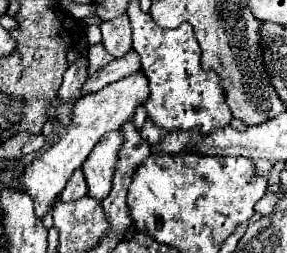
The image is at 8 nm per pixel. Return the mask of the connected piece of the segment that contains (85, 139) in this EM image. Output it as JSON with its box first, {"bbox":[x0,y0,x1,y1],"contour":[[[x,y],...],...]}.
{"bbox":[18,72,148,218],"contour":[[[142,72],[130,74],[114,84],[108,84],[96,94],[88,94],[80,98],[78,104],[72,108],[72,124],[66,126],[66,132],[58,138],[58,142],[48,148],[40,158],[32,160],[28,166],[24,166],[24,172],[18,176],[18,186],[22,192],[26,192],[36,206],[36,218],[44,218],[60,192],[64,190],[68,178],[72,172],[82,166],[82,162],[88,158],[90,150],[98,144],[102,134],[118,130],[128,118],[134,116],[136,106],[146,102],[148,98],[148,80]]]}

